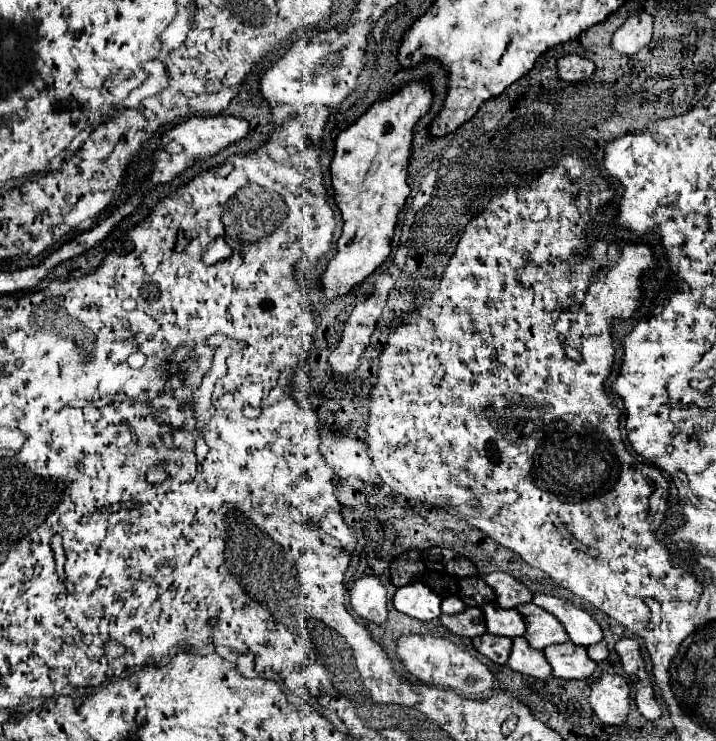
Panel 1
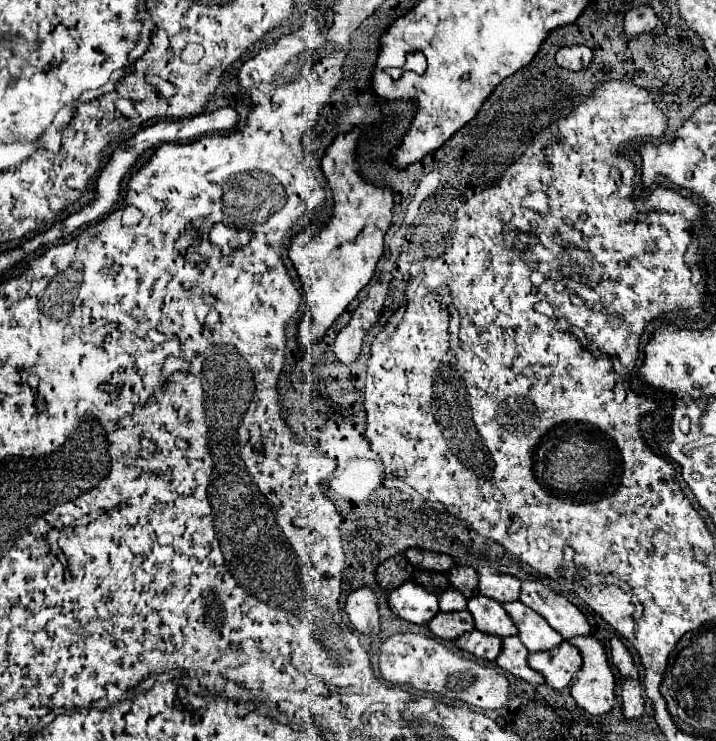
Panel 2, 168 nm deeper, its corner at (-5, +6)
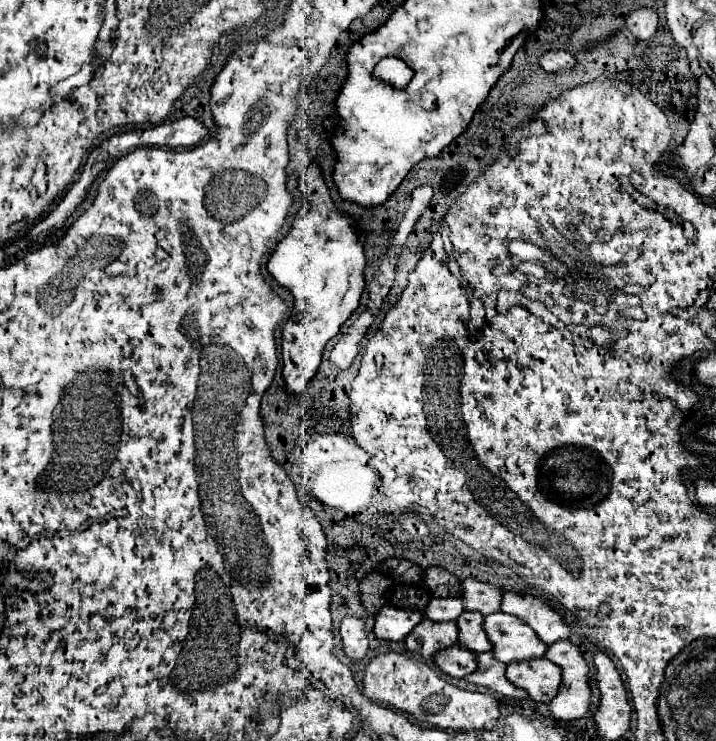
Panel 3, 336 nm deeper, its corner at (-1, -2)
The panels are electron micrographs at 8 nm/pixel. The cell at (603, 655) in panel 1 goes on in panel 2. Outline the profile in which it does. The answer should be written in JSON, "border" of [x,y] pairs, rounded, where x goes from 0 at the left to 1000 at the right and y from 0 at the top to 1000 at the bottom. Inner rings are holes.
{"border":[[[831,858],[795,864],[811,877],[814,901],[797,923],[797,939],[823,964],[848,964],[862,947],[859,912],[848,896],[845,872]]]}

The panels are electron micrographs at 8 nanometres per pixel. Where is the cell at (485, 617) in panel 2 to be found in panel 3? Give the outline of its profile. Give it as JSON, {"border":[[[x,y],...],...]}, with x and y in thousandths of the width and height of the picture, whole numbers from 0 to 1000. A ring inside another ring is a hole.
{"border":[[[647,826],[638,834],[638,848],[641,848],[641,869],[649,872],[658,880],[683,880],[686,866],[680,864],[680,856],[675,853],[675,831],[669,826]]]}

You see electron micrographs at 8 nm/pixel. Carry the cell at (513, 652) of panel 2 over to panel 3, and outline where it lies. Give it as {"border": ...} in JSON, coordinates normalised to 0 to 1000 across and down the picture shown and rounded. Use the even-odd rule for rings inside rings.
{"border":[[[675,880],[666,883],[666,901],[661,910],[655,910],[649,915],[652,920],[663,923],[663,926],[675,926],[683,928],[694,937],[703,937],[708,942],[719,942],[719,945],[730,945],[736,942],[736,934],[728,928],[719,928],[708,915],[705,915],[705,896],[694,893],[686,880]]]}

